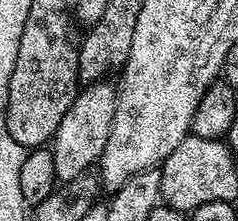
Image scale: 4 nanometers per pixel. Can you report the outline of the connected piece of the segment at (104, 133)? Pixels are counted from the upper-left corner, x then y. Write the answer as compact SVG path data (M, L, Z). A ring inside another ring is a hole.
M101 79L87 84L75 96L72 107L68 107L68 115L60 119L60 127L55 131L52 142L56 178L59 182L69 183L87 172L104 151L104 143L108 143L108 131L112 131L112 119L116 115L118 102L118 90L108 82Z

